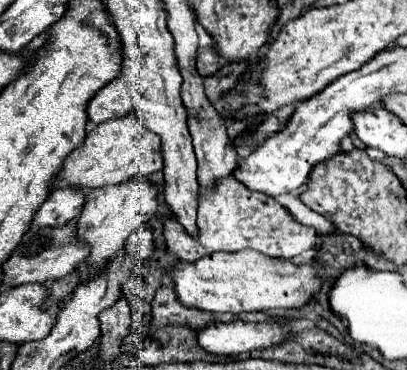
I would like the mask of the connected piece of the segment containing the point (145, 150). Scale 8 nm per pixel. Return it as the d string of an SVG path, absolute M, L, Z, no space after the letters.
M124 115L118 119L110 119L100 123L94 131L88 133L82 147L74 149L72 155L66 157L64 167L58 179L64 179L72 187L104 187L116 185L134 177L146 177L160 171L164 165L160 153L160 137L148 131L136 115Z

